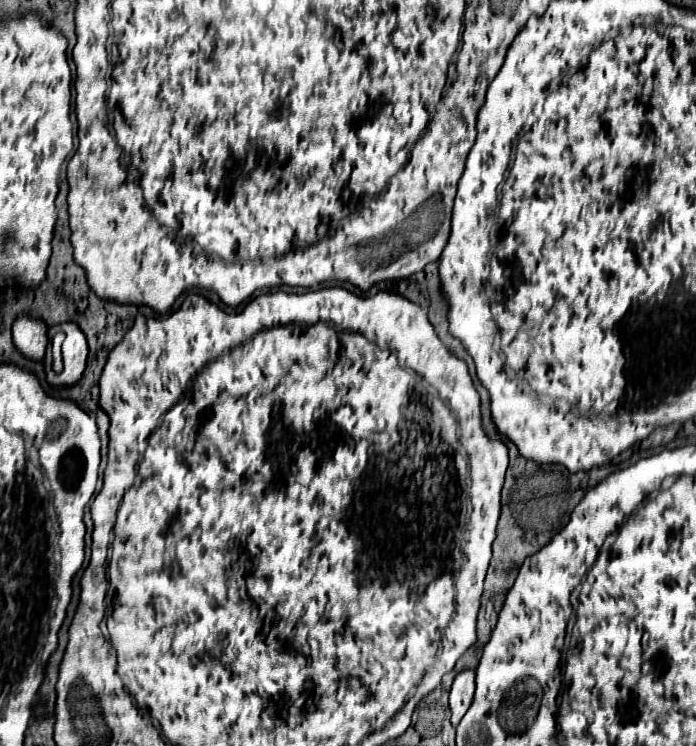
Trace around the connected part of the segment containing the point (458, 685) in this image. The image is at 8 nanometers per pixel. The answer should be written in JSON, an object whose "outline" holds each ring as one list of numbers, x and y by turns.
{"outline":[[472,669,460,671,450,689,450,711,452,711,450,721,454,727,458,725,458,721,464,717,466,709,470,707,472,695,474,695,474,671]]}

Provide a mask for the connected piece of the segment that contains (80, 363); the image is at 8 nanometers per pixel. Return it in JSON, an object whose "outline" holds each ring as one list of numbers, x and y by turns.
{"outline":[[66,321,66,323,58,323,58,325,50,327,50,335,54,335,56,331,64,331,66,333,66,341,62,345,64,369,62,369,62,373,56,373,52,369,52,355,50,348,48,348,43,360,46,379,54,387,74,385,74,383,80,381,80,377,84,373,84,367,86,367,88,341,86,341,86,335,82,333,82,329,74,321]]}

